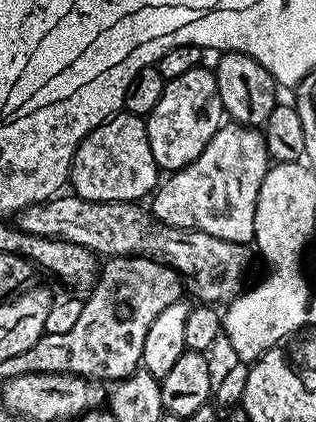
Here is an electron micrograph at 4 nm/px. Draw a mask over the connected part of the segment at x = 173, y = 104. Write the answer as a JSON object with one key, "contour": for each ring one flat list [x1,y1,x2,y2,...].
{"contour":[[197,65,167,80,158,105,154,105,152,114,146,119,150,149,157,168,161,172,171,173,190,166,216,136,225,115,215,74,209,68,207,71,204,65]]}

